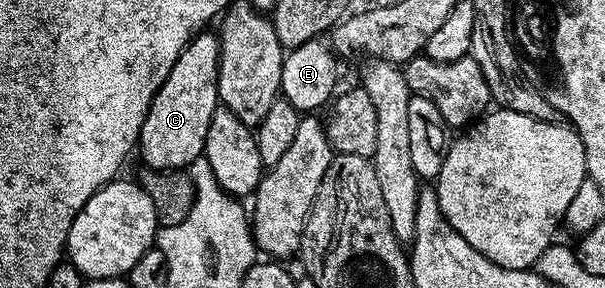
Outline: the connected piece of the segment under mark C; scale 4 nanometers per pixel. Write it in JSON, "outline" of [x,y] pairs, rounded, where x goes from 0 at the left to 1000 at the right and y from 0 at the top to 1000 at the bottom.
{"outline":[[[337,108],[322,125],[302,167],[293,219],[286,219],[286,247],[279,247],[273,288],[266,288],[266,302],[240,399],[240,427],[230,458],[226,531],[236,542],[235,569],[241,583],[307,590],[327,545],[337,542],[340,458],[345,455],[345,427],[354,406],[355,375],[364,361],[360,257],[362,135],[354,111]]]}

